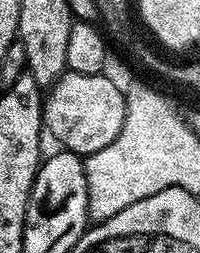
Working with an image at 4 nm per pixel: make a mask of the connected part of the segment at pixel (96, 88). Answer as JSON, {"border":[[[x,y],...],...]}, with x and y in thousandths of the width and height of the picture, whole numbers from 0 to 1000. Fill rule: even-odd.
{"border":[[[330,281],[230,352],[215,403],[215,498],[240,542],[280,553],[340,601],[445,621],[485,593],[525,593],[625,482],[620,352],[550,296],[405,292]]]}

